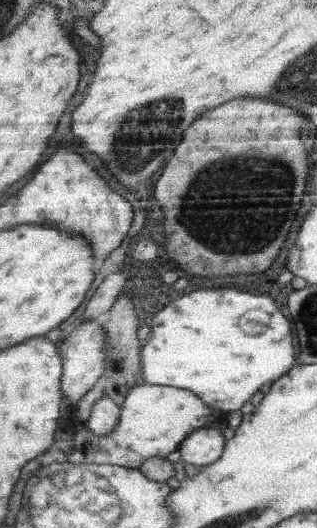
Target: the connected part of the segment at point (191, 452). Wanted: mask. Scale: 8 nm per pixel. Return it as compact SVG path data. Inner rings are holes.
M215 425L196 429L186 437L177 449L179 459L196 468L214 463L222 453L224 437L222 431L216 431Z

